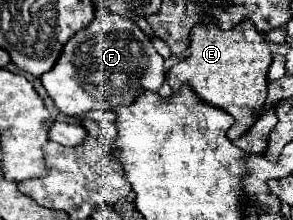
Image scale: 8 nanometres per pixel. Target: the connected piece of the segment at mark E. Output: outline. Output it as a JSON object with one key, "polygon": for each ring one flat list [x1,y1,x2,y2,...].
{"polygon":[[244,20,232,30,220,30,212,22,200,22,192,28,190,56,174,64,166,80,174,92,188,82,204,102,230,112,234,116,232,138,238,138,254,124,254,112,260,112,266,102,266,68,270,62,272,52,268,40,256,30,252,20]]}

